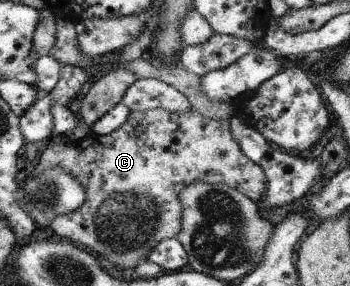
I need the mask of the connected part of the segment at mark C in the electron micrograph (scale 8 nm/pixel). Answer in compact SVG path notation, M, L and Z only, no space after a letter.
M192 107L186 113L173 113L161 108L140 112L134 110L128 115L128 121L113 133L90 133L74 143L54 140L44 151L40 161L31 167L31 174L36 175L52 167L60 167L62 171L66 171L66 175L70 173L70 177L74 177L78 185L84 187L86 195L80 209L52 219L52 232L74 241L94 255L102 255L122 269L137 268L148 257L148 251L152 251L160 241L178 235L182 223L180 193L190 183L202 181L225 184L257 203L260 195L266 192L268 182L262 167L242 152L238 141L232 136L228 119L208 119Z

